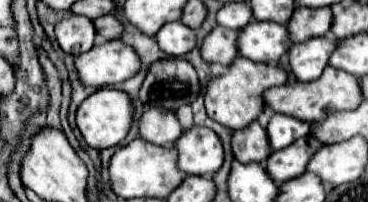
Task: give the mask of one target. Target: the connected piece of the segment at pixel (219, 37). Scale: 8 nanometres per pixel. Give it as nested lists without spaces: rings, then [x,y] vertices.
[[[216,27],[206,39],[200,49],[202,59],[210,63],[222,63],[230,65],[238,57],[238,49],[234,49],[234,41],[238,39],[238,31],[226,29],[226,27]]]

